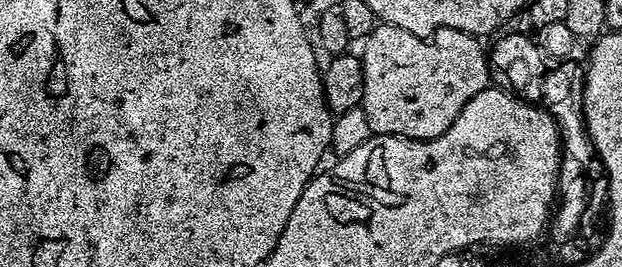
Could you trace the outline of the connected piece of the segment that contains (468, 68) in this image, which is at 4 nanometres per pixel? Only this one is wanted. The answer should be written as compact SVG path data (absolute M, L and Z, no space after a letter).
M380 22L373 29L373 33L362 40L361 58L363 60L363 68L365 69L365 93L363 94L363 102L361 104L365 117L369 117L369 125L372 132L377 135L401 135L405 139L432 139L441 133L445 133L449 129L449 125L453 125L453 121L461 113L461 109L465 109L465 105L473 97L477 97L477 93L481 93L489 86L489 55L478 38L473 35L467 35L463 31L457 29L449 29L443 27L434 35L426 37L422 35L414 35L400 27L394 27L392 23Z

